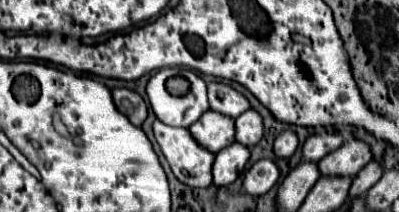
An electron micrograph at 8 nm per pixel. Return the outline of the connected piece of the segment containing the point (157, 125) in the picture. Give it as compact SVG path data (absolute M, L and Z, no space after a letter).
M155 120L153 132L173 174L183 184L199 188L207 188L211 184L211 166L215 154L205 150L187 128L175 128L161 124L161 120Z

